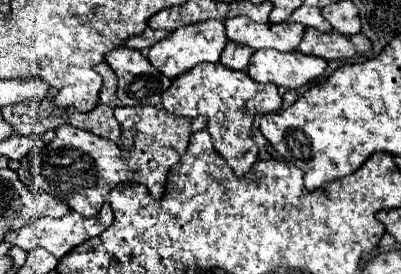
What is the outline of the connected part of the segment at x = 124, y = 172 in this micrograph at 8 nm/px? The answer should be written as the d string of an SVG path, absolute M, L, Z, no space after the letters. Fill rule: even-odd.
M123 106L115 108L115 116L123 128L121 146L69 124L59 126L57 136L51 144L29 154L29 172L33 170L33 184L47 194L67 202L71 210L79 212L85 218L97 216L101 212L105 196L121 182L145 184L149 196L153 200L159 200L165 192L169 170L181 160L187 150L191 136L191 118L175 116L165 108L155 106Z

